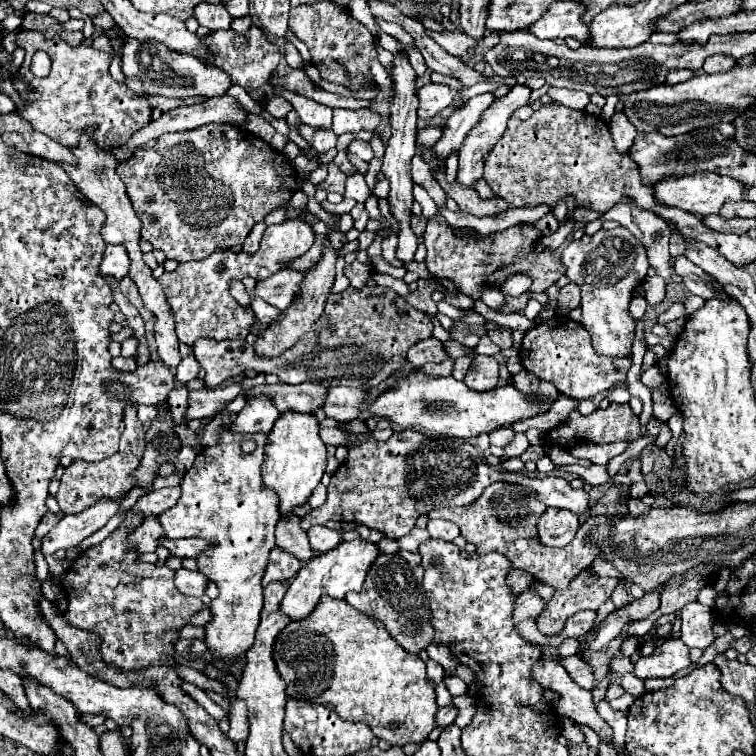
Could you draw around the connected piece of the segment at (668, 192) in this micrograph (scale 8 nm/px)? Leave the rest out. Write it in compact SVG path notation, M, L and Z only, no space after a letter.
M693 174L693 176L681 176L681 178L663 178L663 182L657 182L653 186L657 202L663 206L673 206L681 208L691 214L719 214L721 206L731 200L731 202L741 202L743 200L743 184L729 178L729 176L719 176L719 174Z

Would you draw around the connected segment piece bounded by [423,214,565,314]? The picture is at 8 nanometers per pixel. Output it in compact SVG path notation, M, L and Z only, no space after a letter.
M435 214L429 218L427 228L425 228L425 264L427 270L435 278L447 278L451 280L457 290L473 300L481 298L483 288L497 288L505 284L505 280L513 274L527 274L533 284L529 290L517 298L505 296L505 306L499 308L499 312L509 314L509 312L519 312L527 306L529 294L533 292L545 292L549 286L553 286L563 274L565 266L561 266L561 260L553 256L553 252L535 252L539 240L543 238L541 230L535 228L535 224L523 224L523 226L511 226L503 232L495 232L491 236L481 236L481 238L467 238L467 236L455 236L453 228L439 216Z

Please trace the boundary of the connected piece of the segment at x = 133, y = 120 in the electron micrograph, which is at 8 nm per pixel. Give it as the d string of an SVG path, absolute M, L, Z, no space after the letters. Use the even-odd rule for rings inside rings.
M21 30L17 34L17 46L25 50L25 62L19 68L19 74L25 78L25 86L29 86L29 90L25 90L25 94L29 94L29 106L25 106L25 110L17 110L17 114L55 142L61 142L67 148L77 146L81 130L93 128L93 142L101 146L101 150L111 150L151 120L153 108L149 100L111 78L109 64L113 54L97 50L91 44L73 48L59 38L45 40L41 32L33 30ZM37 50L47 52L51 58L51 72L45 78L37 78L29 70L31 58Z

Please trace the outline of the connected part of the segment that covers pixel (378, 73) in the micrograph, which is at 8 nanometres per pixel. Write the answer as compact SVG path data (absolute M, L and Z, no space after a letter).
M374 60L370 63L370 70L380 89L392 87L392 81L389 74L378 60Z

